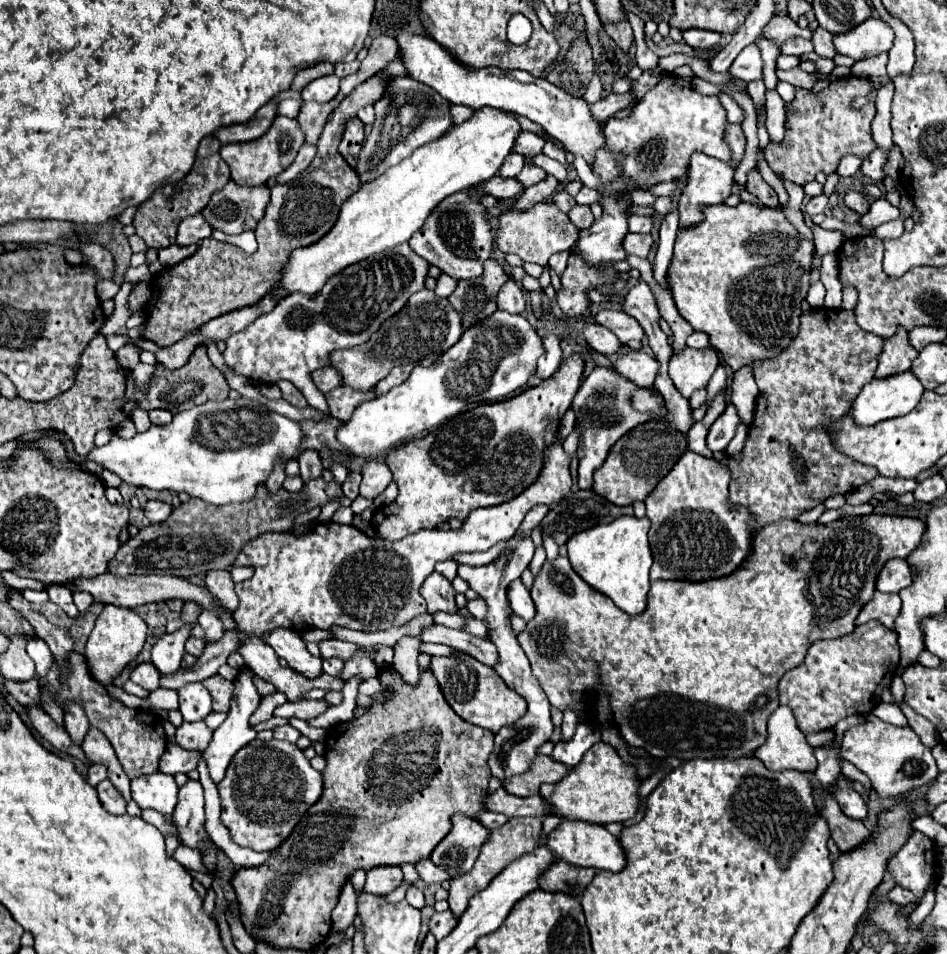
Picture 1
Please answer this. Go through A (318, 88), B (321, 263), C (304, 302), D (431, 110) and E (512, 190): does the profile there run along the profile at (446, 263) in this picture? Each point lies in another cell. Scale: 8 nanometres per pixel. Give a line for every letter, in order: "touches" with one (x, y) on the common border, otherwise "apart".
A: apart
B: touches (435, 206)
C: touches (417, 254)
D: apart
E: touches (474, 194)

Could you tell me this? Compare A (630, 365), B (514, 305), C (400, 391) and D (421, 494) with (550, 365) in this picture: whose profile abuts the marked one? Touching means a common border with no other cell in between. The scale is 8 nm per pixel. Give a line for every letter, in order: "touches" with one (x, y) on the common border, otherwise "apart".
A: apart
B: apart
C: touches (541, 354)
D: touches (555, 372)

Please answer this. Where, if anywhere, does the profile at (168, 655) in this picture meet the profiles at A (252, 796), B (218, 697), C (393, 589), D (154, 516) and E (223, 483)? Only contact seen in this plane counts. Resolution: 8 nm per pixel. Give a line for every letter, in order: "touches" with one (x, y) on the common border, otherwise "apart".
A: apart
B: apart
C: touches (171, 672)
D: apart
E: apart

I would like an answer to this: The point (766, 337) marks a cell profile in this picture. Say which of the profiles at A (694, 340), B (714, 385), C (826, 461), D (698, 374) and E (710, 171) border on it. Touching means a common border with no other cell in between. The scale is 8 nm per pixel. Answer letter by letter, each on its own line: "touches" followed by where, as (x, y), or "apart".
A: touches (706, 334)
B: touches (725, 366)
C: touches (785, 348)
D: touches (716, 350)
E: touches (703, 215)

